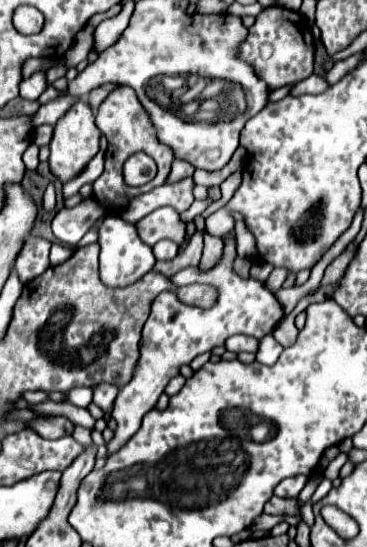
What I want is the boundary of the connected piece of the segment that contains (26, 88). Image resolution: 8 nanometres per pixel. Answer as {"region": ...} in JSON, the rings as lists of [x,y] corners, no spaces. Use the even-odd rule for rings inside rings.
{"region":[[[37,72],[31,78],[27,78],[27,80],[21,82],[21,96],[25,100],[37,100],[45,88],[47,88],[45,72]]]}

